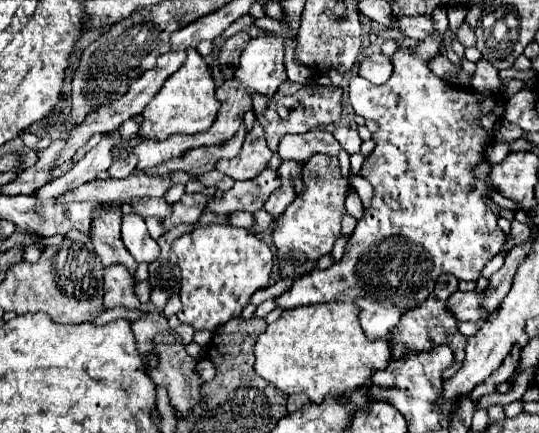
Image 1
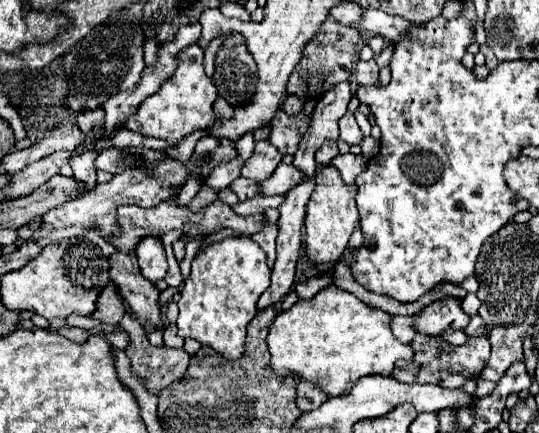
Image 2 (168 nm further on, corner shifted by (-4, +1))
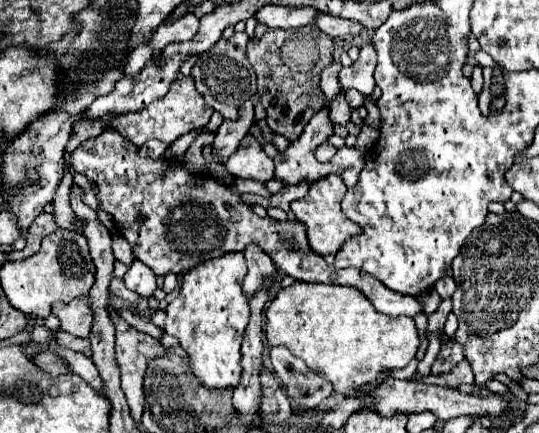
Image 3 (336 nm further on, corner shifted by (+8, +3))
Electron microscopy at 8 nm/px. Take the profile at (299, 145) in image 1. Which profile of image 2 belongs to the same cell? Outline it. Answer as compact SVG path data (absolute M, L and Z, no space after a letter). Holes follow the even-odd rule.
M324 141L324 145L318 147L318 151L316 151L316 163L318 165L328 165L336 155L338 155L336 141Z

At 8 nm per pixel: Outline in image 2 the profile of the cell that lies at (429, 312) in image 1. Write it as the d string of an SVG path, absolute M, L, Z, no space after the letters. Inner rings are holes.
M394 315L392 317L392 333L396 335L398 341L408 343L414 349L414 357L412 361L396 361L392 377L402 381L402 383L432 383L432 385L440 385L446 389L458 389L462 387L464 379L470 375L480 375L480 371L484 369L484 365L488 363L490 357L490 343L488 337L480 337L480 341L470 341L466 345L450 345L448 341L442 339L442 335L438 337L424 337L416 327L414 327L414 319L412 317L402 317L402 315ZM436 339L436 343L434 343ZM434 343L434 345L432 345Z

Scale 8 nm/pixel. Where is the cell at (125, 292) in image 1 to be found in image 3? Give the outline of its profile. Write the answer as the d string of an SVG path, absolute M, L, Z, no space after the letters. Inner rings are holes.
M84 297L84 299L72 299L72 303L56 301L52 305L52 313L58 317L60 329L64 329L66 333L70 333L74 337L88 339L90 327L94 323L92 309L88 307L88 297Z

